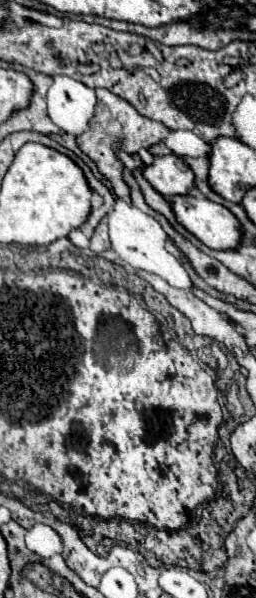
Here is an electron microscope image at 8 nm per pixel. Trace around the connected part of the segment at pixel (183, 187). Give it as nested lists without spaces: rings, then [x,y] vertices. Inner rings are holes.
[[[177,155],[155,157],[155,161],[147,165],[143,173],[147,181],[165,197],[187,195],[195,187],[191,167]]]

